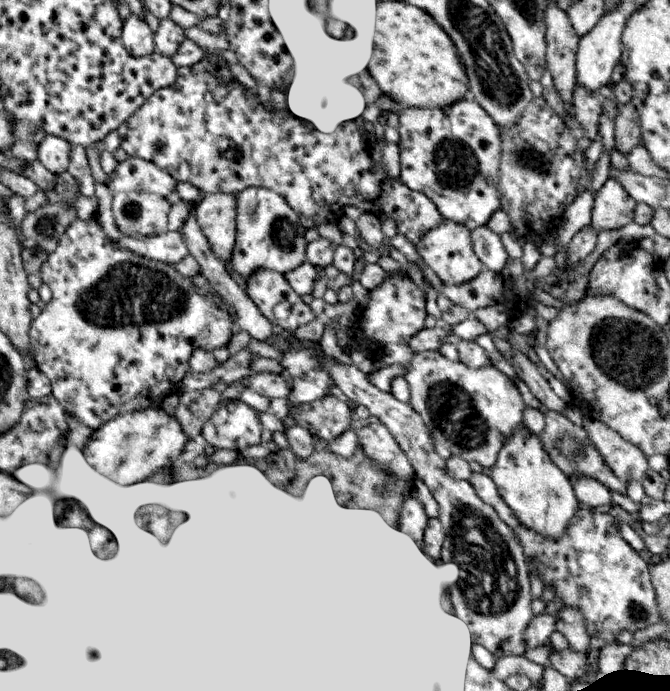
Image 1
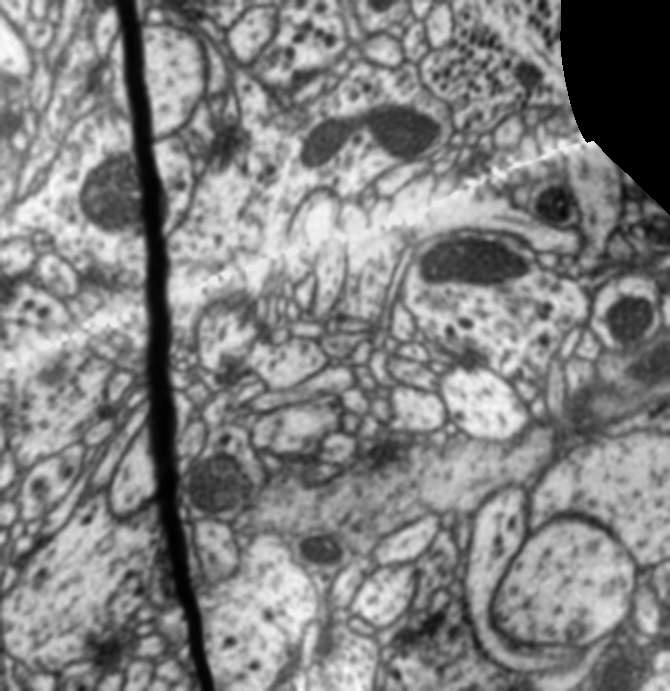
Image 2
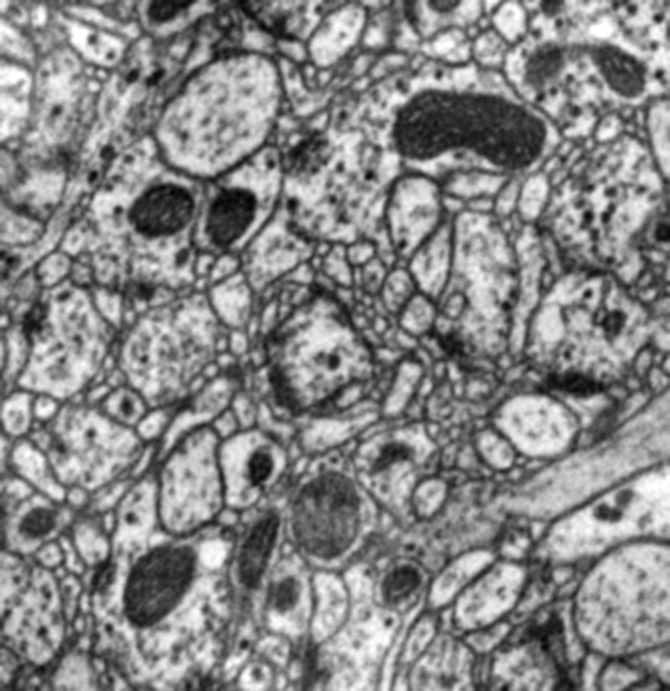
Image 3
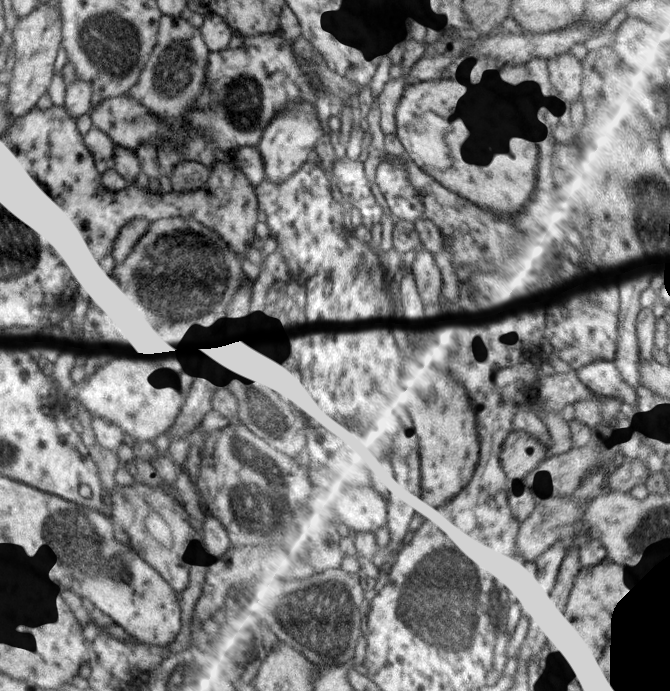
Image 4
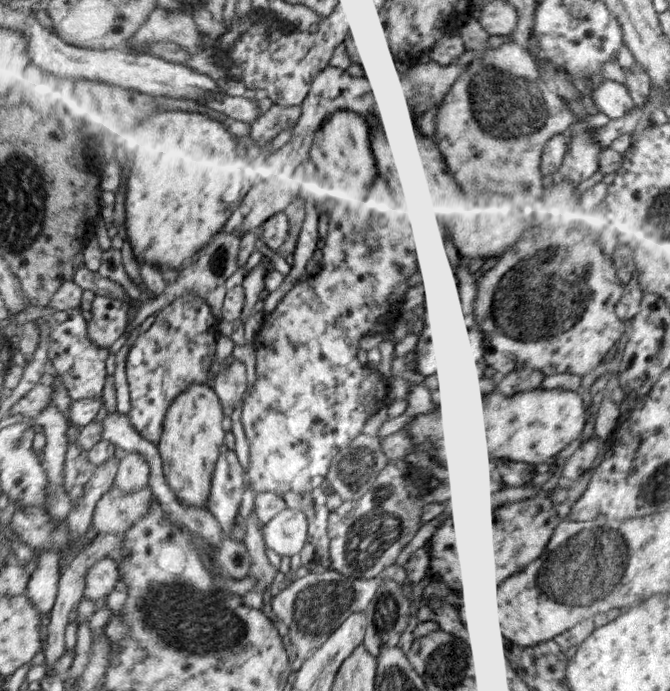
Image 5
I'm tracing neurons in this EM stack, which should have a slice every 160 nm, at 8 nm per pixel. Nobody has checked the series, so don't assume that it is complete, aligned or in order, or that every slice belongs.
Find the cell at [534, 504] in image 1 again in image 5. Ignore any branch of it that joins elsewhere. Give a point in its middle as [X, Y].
[193, 427]

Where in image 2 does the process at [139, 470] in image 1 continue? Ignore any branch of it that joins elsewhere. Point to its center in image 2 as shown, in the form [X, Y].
[477, 401]

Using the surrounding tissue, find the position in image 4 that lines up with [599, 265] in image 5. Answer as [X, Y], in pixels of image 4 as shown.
[121, 263]

